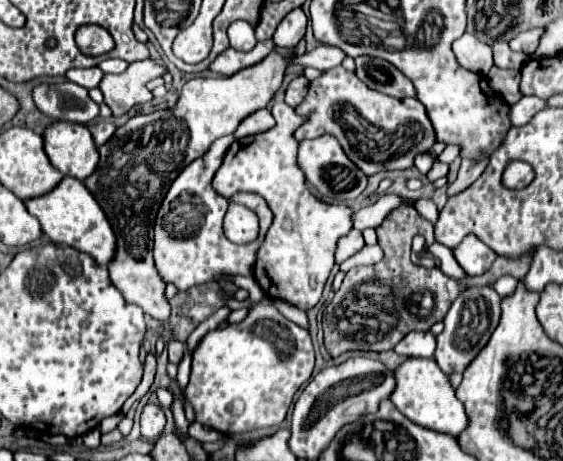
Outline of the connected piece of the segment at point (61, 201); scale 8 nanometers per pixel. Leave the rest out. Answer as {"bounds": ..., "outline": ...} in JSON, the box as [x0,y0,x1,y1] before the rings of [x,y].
{"bounds":[25,176,117,266],"outline":[[[65,176],[55,190],[51,190],[47,196],[27,200],[25,206],[29,214],[33,214],[39,220],[45,236],[53,244],[73,246],[85,254],[91,254],[101,266],[107,266],[115,258],[115,250],[117,250],[115,234],[109,226],[109,220],[105,218],[105,212],[101,210],[101,206],[97,206],[97,200],[93,198],[93,194],[85,190],[83,182],[77,182],[75,178]]]}

